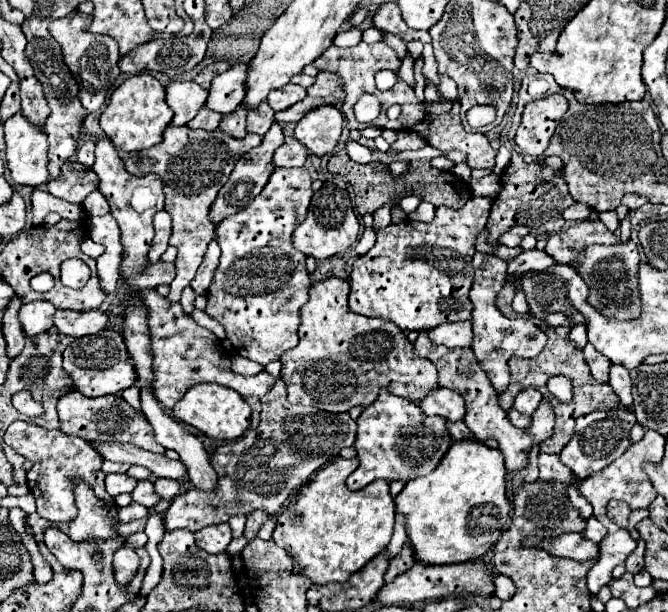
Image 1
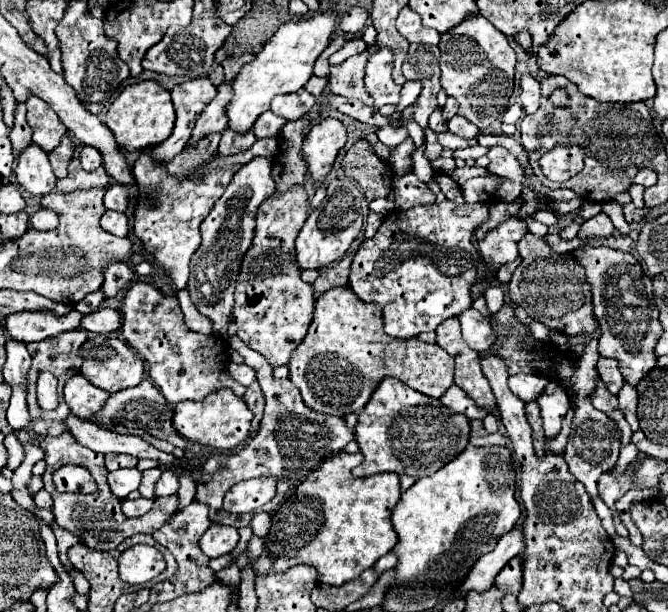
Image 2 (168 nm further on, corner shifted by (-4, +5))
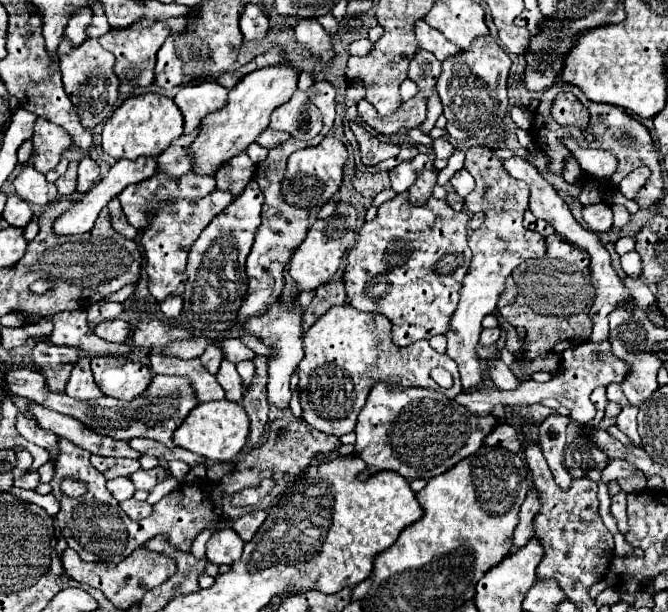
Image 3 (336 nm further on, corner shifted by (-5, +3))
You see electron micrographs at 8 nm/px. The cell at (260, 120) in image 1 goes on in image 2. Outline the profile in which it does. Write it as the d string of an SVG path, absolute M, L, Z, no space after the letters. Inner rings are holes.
M265 111L265 115L261 115L261 119L257 119L257 123L253 125L253 133L257 139L263 139L263 137L277 137L277 133L281 131L281 127L285 125L287 121L273 115L273 111Z

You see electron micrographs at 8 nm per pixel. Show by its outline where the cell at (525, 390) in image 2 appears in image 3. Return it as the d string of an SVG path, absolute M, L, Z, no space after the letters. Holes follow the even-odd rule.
M500 359L488 361L488 371L490 371L490 377L498 389L510 391L510 389L518 389L518 385L522 385L522 381Z

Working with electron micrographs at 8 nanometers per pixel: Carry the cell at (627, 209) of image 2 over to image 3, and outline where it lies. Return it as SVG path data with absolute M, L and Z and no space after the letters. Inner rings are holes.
M612 205L614 211L614 227L624 227L626 223L630 223L630 213L624 205Z

